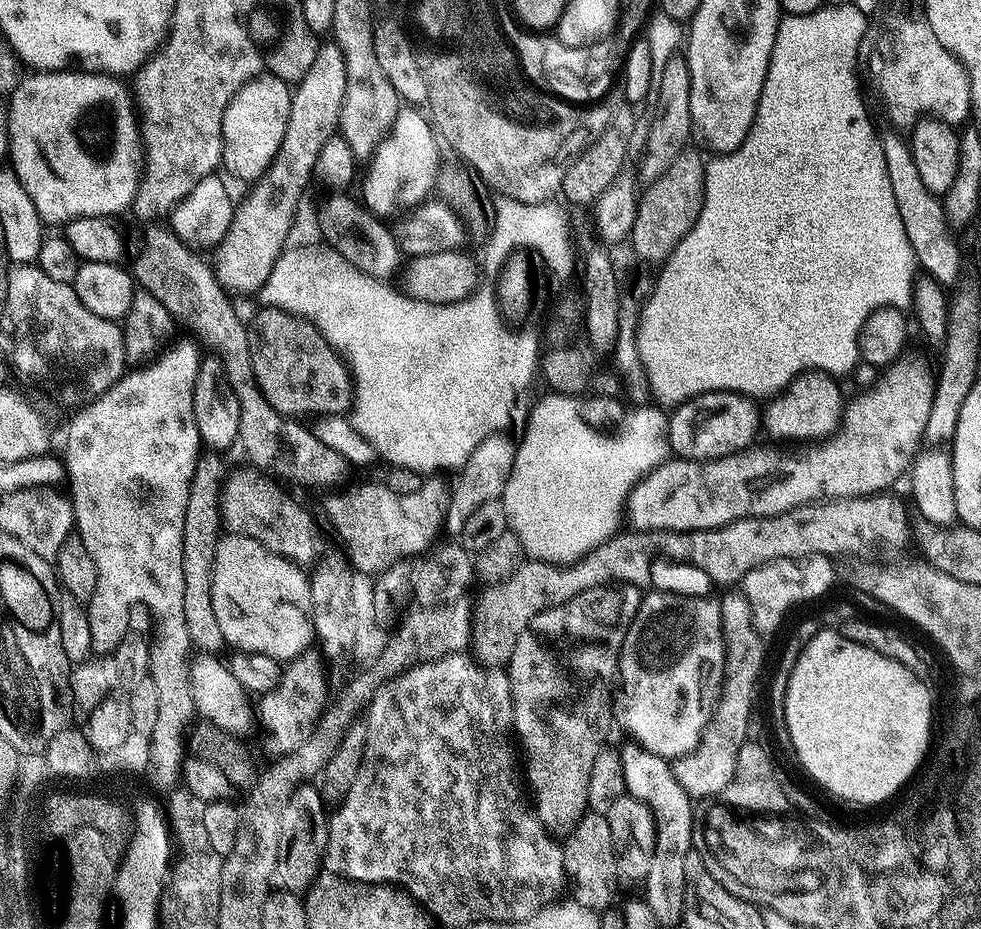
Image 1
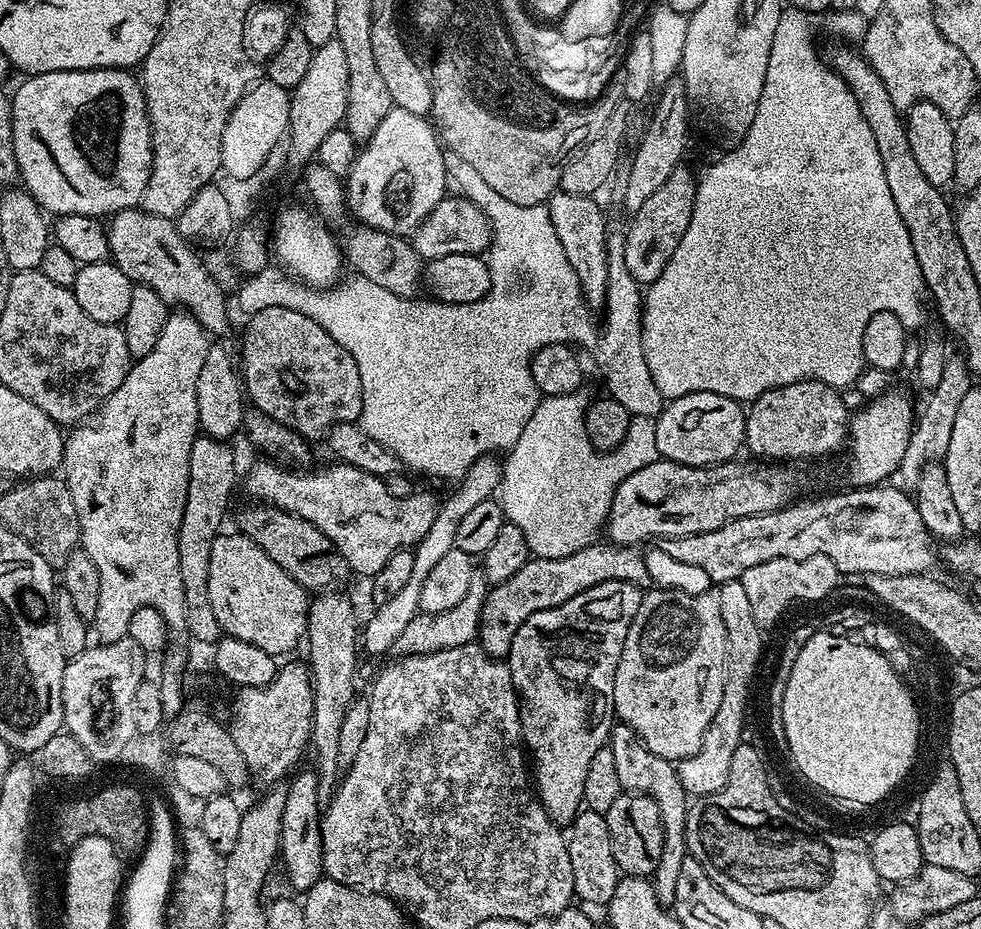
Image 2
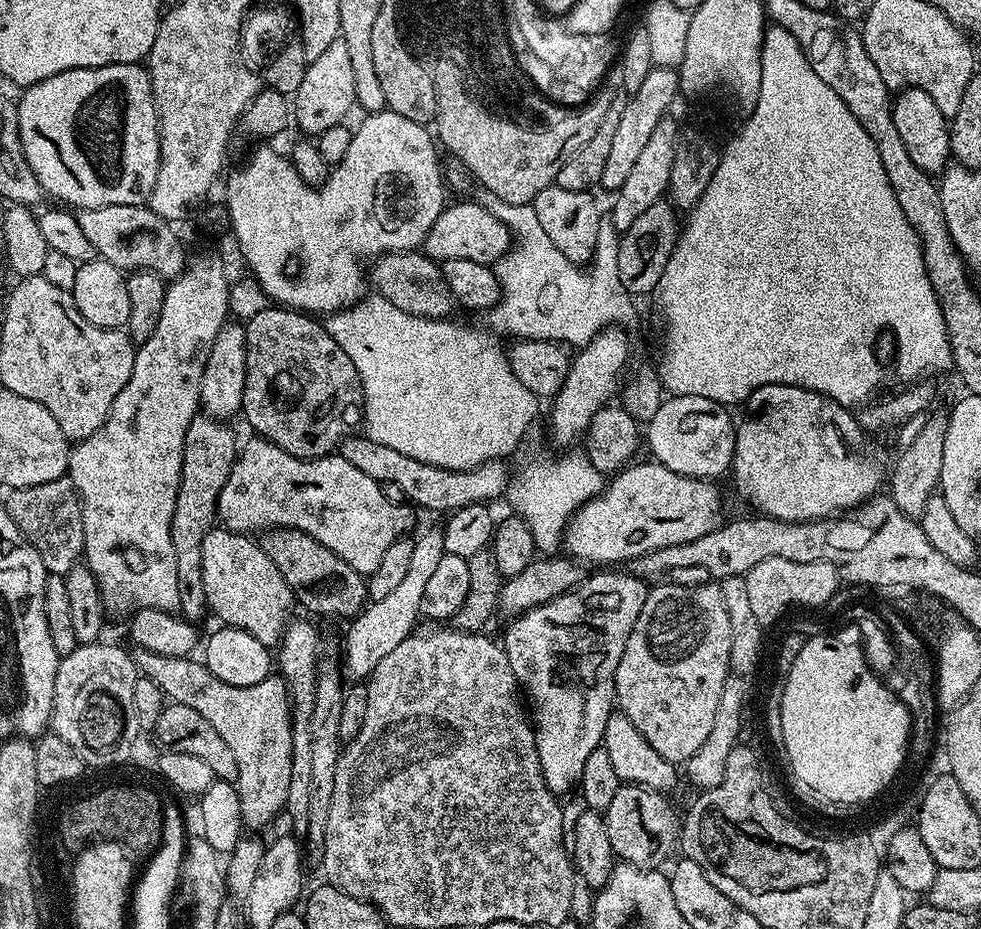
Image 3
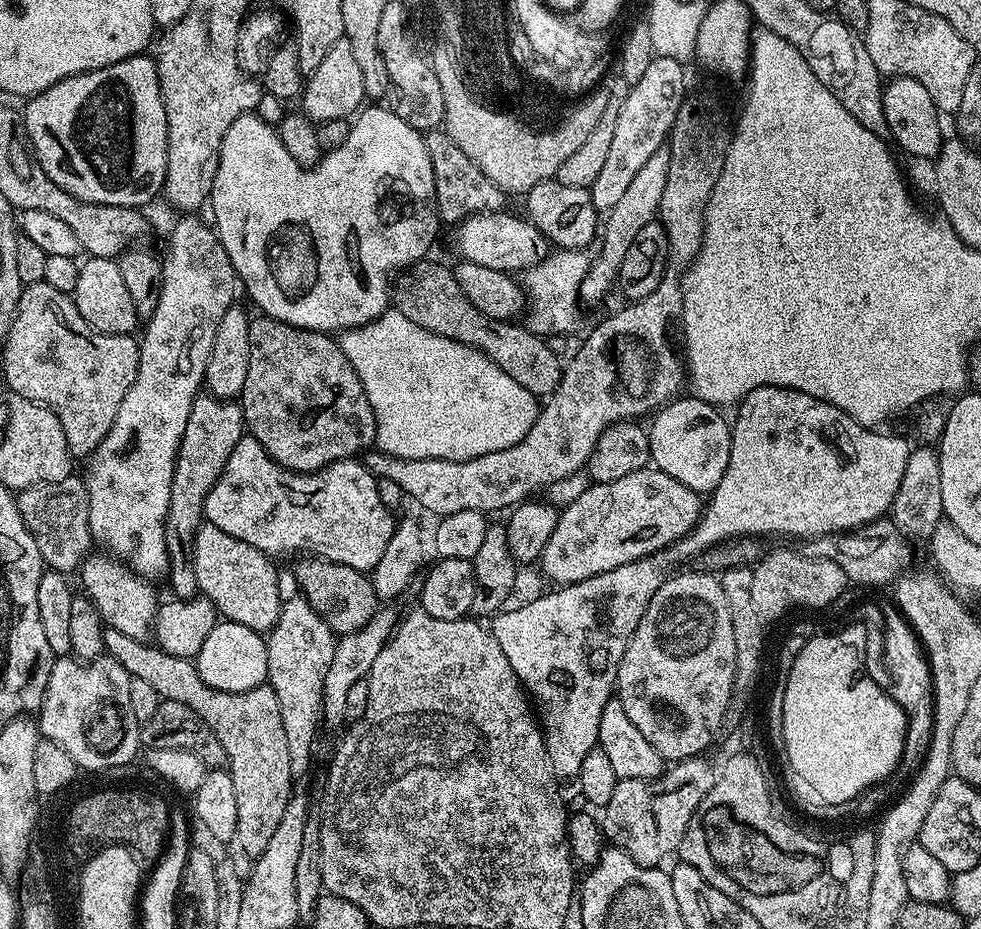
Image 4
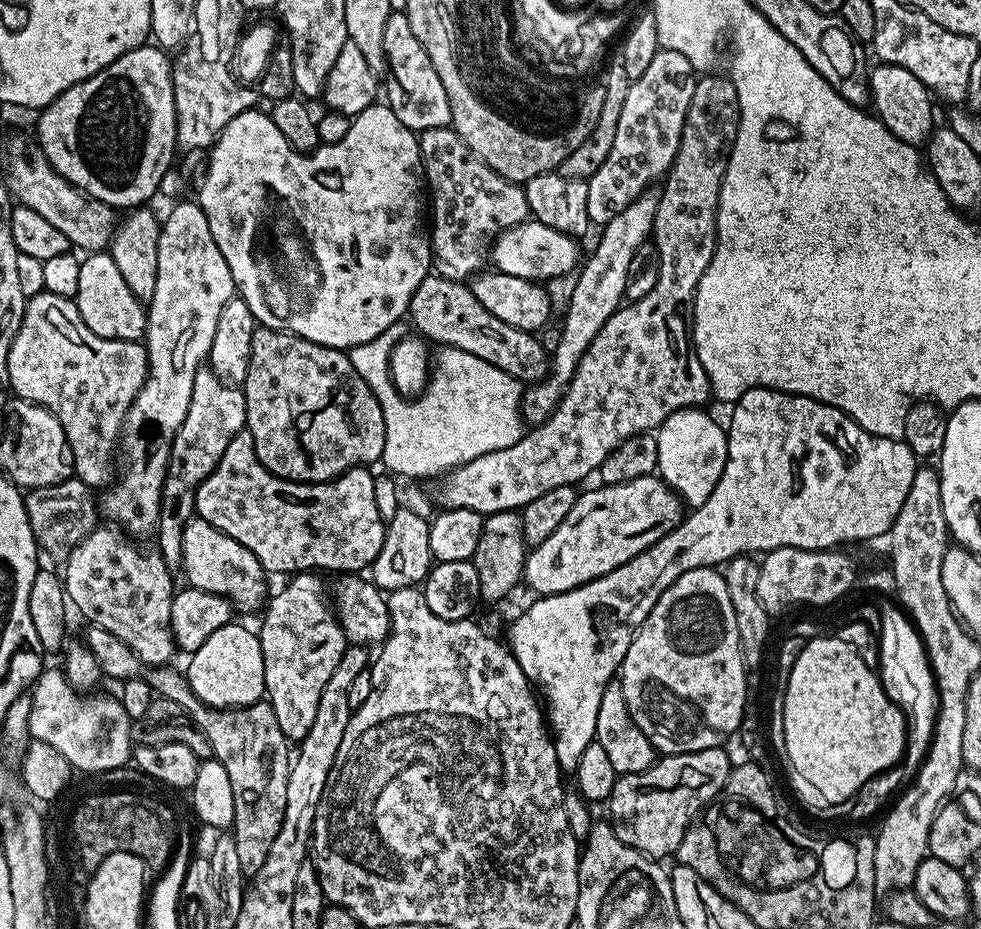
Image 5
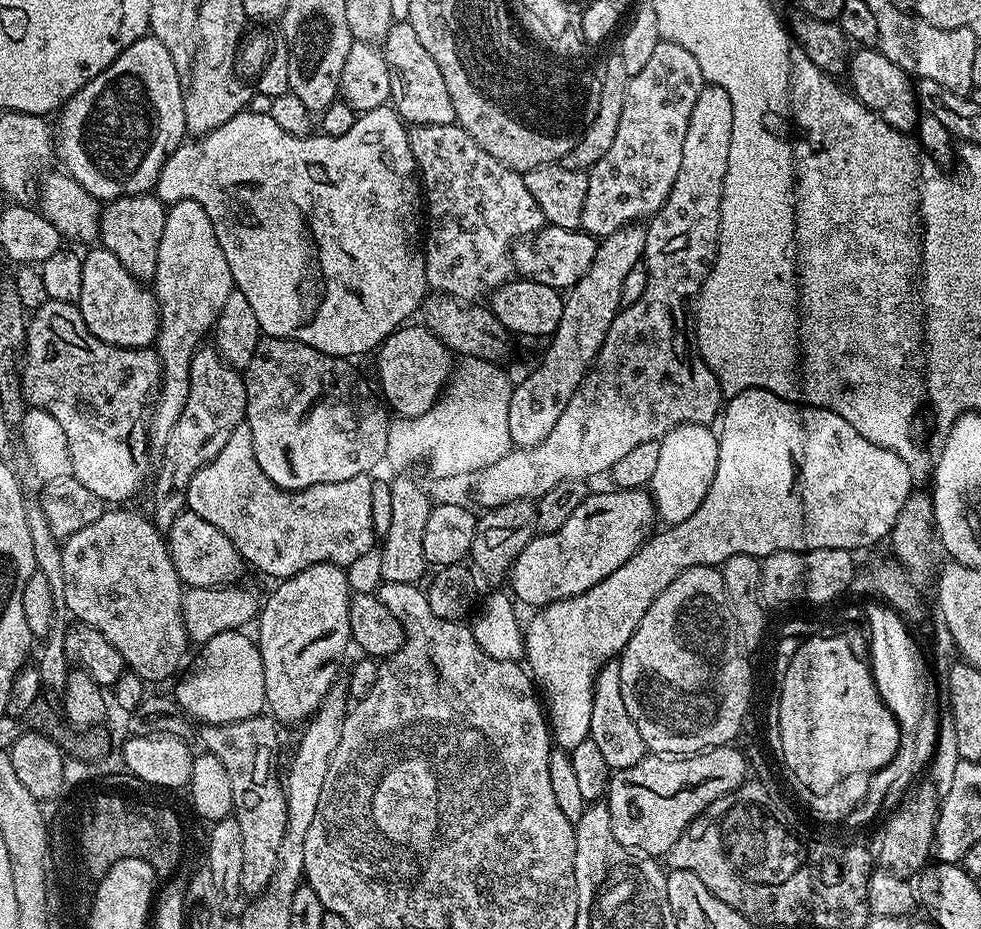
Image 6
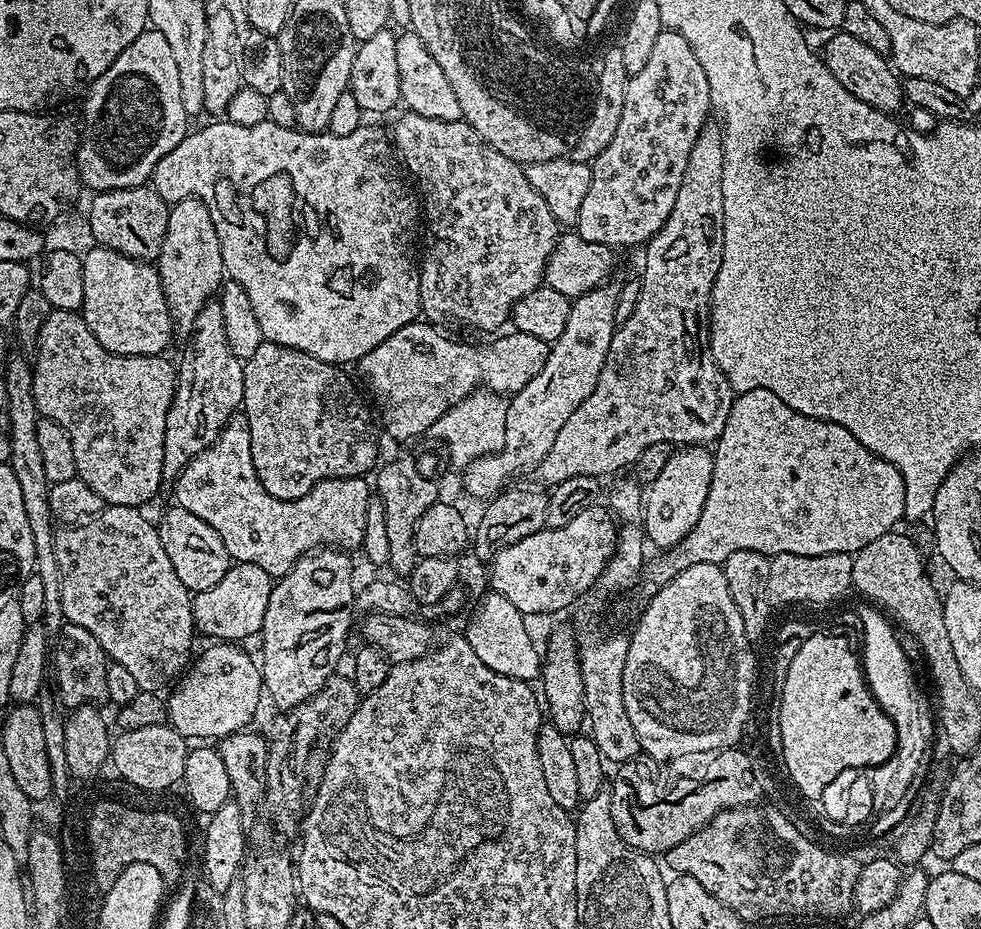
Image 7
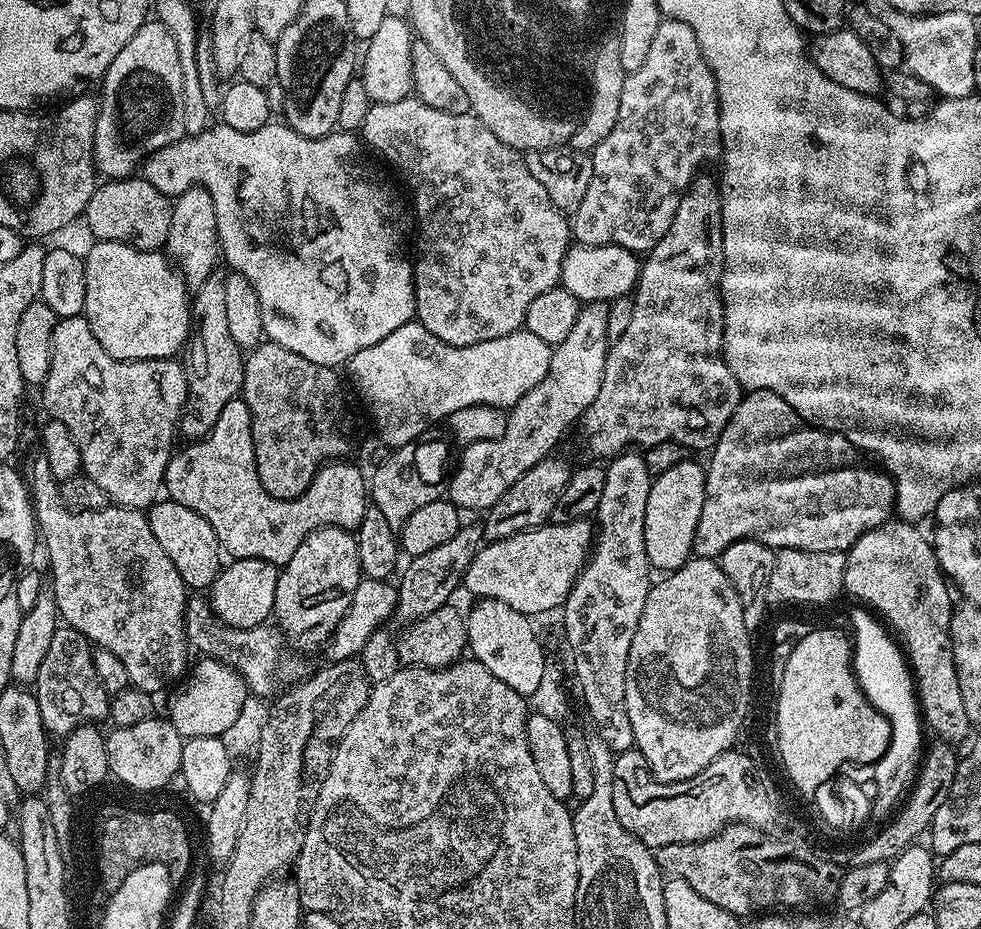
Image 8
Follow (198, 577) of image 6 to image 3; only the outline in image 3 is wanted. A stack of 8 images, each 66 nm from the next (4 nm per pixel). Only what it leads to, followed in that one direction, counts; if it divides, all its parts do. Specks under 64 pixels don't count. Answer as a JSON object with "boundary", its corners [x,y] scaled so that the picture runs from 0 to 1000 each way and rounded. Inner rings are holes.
{"boundary":[[[221,566],[210,575],[206,583],[206,631],[210,631],[211,646],[275,646],[275,657],[293,657],[300,654],[300,638],[294,628],[287,622],[283,609],[264,584],[257,582],[258,578],[244,573],[234,573],[227,566]]]}

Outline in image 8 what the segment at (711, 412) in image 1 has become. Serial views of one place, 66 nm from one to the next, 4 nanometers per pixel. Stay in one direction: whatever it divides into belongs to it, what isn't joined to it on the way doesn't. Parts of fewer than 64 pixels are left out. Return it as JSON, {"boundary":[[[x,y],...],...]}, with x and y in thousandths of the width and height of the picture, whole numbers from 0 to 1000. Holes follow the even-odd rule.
{"boundary":[[[705,493],[683,502],[677,509],[667,512],[663,523],[663,537],[659,539],[659,596],[662,608],[673,618],[689,616],[706,597],[705,584],[712,571],[712,558],[716,558],[716,540],[720,540],[719,501],[708,499]]]}

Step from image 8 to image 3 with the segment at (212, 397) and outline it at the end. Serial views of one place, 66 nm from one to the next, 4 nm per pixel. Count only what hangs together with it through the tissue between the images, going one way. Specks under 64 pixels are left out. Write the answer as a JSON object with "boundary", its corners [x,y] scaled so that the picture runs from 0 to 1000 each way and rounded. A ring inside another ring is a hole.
{"boundary":[[[201,446],[194,454],[194,463],[190,463],[190,476],[186,489],[186,515],[181,523],[181,540],[177,547],[175,559],[175,582],[177,583],[177,601],[181,601],[181,626],[183,643],[187,649],[211,649],[210,631],[206,631],[206,583],[214,571],[221,567],[222,552],[220,541],[226,532],[226,523],[230,523],[230,515],[234,515],[234,506],[241,496],[243,474],[232,462],[233,457],[227,452],[211,446]]]}

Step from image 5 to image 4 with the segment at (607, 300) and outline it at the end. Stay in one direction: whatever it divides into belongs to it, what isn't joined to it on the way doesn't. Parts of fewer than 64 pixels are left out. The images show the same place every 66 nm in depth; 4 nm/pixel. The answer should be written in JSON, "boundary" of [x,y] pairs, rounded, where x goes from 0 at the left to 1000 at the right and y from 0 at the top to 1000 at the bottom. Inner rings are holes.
{"boundary":[[[680,158],[672,159],[663,171],[650,183],[650,188],[642,196],[642,201],[634,209],[630,222],[619,225],[617,235],[614,237],[614,257],[611,259],[612,272],[607,272],[601,291],[597,299],[593,301],[591,309],[591,322],[596,328],[608,327],[629,305],[632,296],[632,287],[638,271],[642,265],[646,265],[646,258],[654,245],[670,236],[675,208],[679,200],[679,192],[683,184],[683,166]]]}

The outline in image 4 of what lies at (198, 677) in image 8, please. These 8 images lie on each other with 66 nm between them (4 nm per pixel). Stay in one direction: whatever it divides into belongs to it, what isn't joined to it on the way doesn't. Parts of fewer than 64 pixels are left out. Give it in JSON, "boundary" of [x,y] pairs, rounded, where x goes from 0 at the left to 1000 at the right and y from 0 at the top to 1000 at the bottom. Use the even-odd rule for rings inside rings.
{"boundary":[[[224,670],[221,671],[220,676],[214,680],[213,686],[206,693],[206,700],[198,708],[198,714],[206,732],[215,741],[222,742],[223,745],[245,746],[264,741],[273,731],[274,706],[272,690],[266,681],[257,679],[254,675],[235,670]]]}

